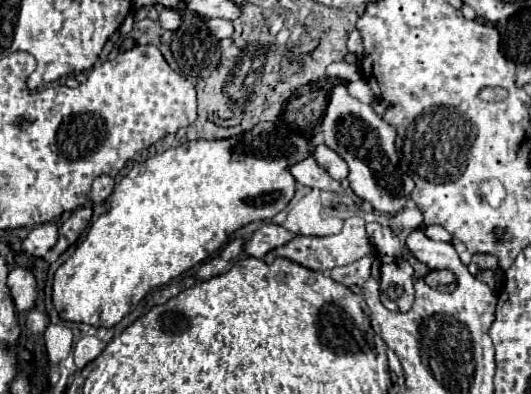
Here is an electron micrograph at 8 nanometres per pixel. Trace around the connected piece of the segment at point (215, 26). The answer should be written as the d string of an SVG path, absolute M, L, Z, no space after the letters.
M213 18L213 20L209 20L209 28L213 30L213 34L217 38L229 38L233 34L233 22L229 22L229 20Z

